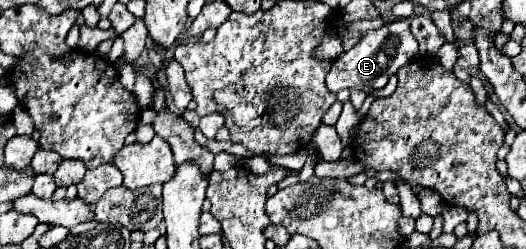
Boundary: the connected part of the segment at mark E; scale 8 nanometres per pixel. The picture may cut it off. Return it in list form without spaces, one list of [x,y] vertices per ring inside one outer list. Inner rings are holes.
[[[406,19],[394,21],[376,31],[366,31],[362,41],[354,49],[342,53],[336,59],[336,63],[332,65],[332,69],[326,77],[326,85],[334,93],[338,93],[340,89],[346,89],[346,87],[358,89],[364,93],[382,89],[388,83],[390,75],[394,75],[402,65],[410,63],[416,55],[418,55],[418,41],[410,33],[410,23]]]

